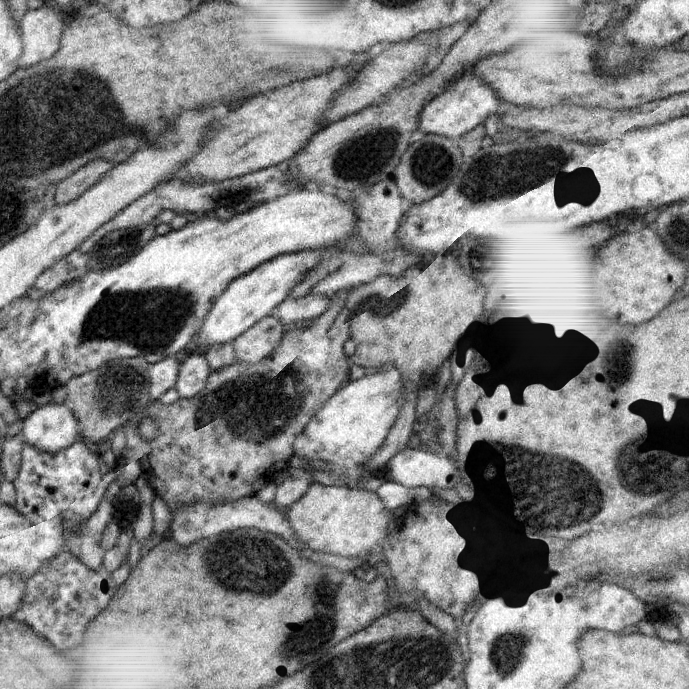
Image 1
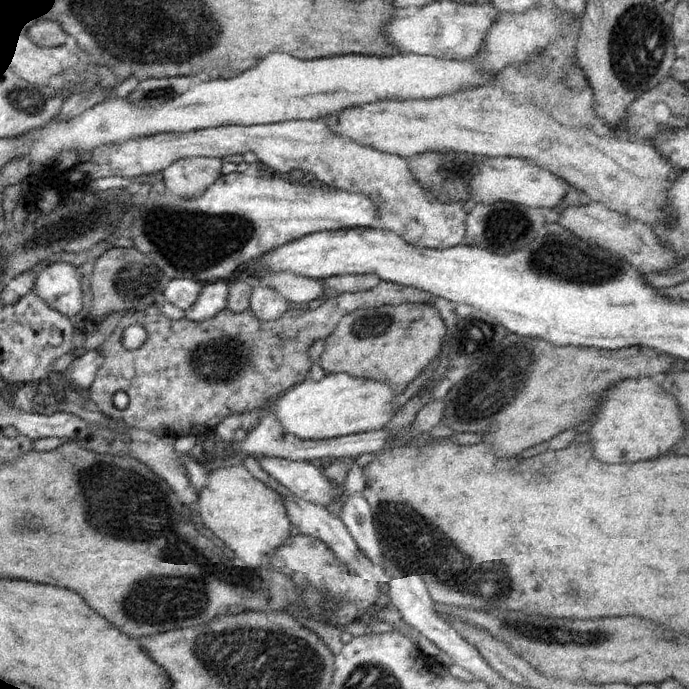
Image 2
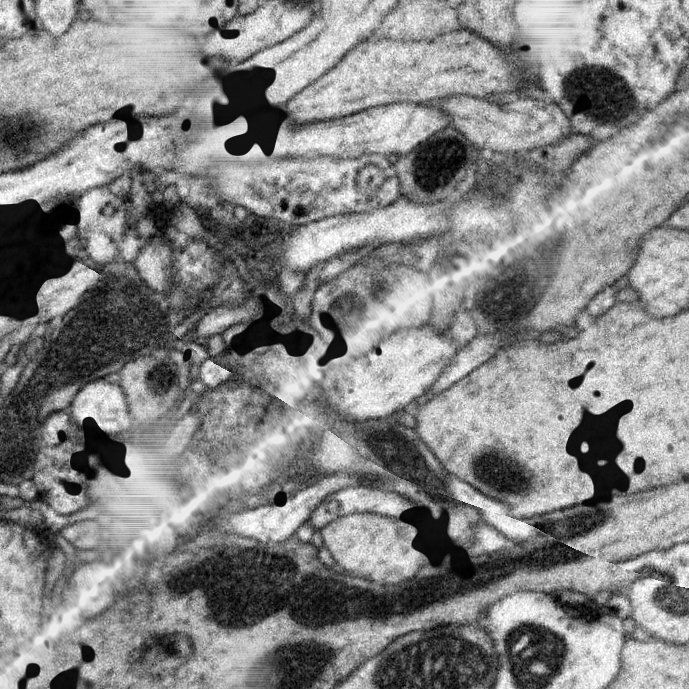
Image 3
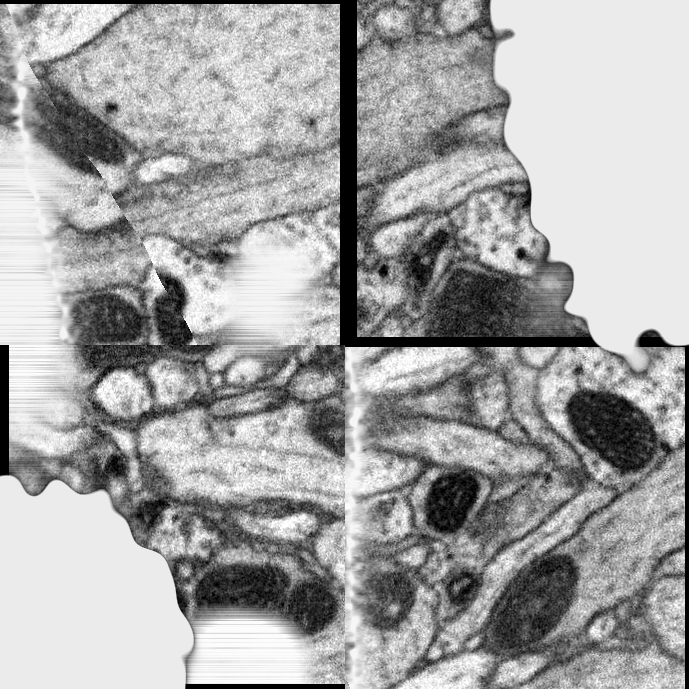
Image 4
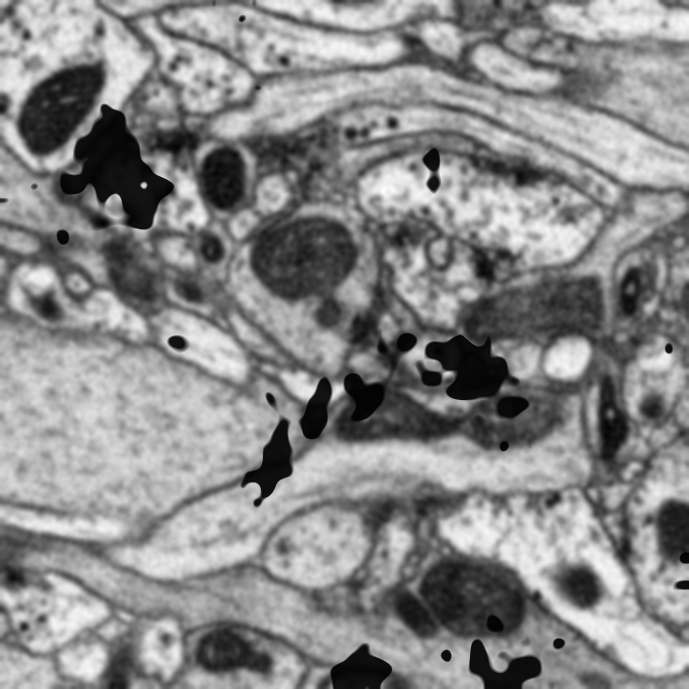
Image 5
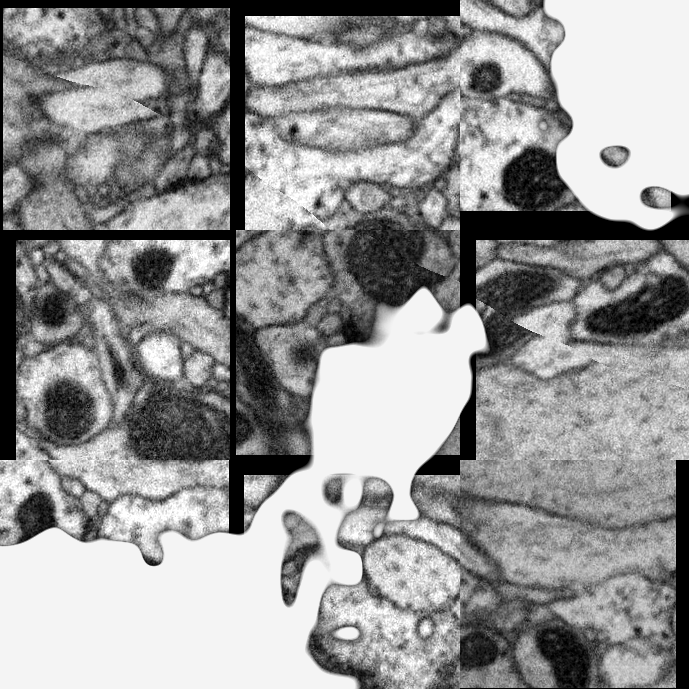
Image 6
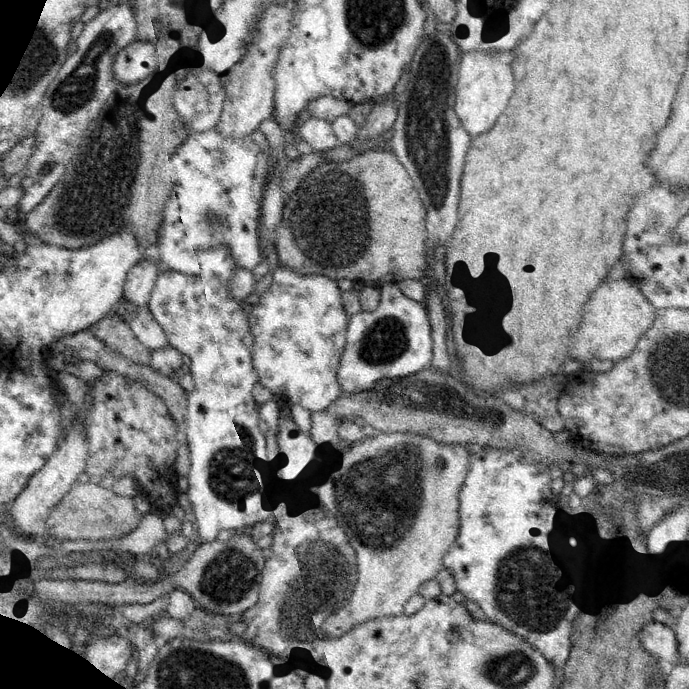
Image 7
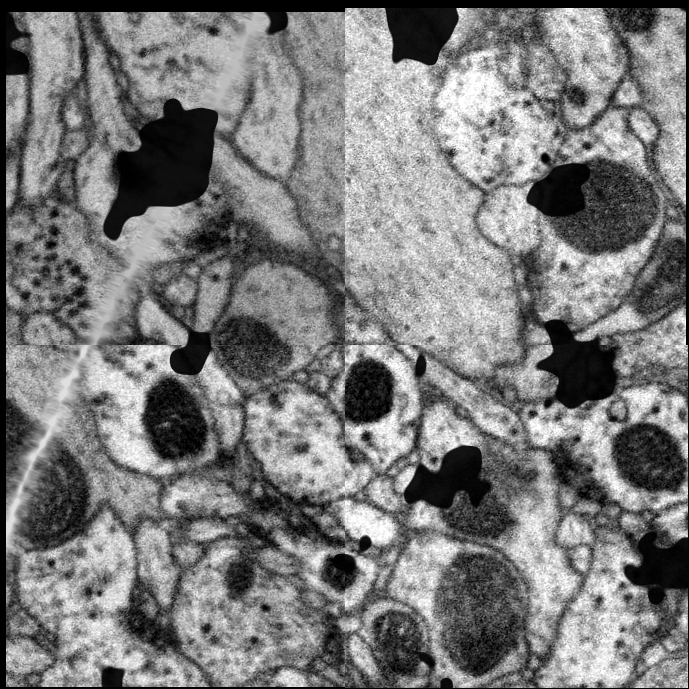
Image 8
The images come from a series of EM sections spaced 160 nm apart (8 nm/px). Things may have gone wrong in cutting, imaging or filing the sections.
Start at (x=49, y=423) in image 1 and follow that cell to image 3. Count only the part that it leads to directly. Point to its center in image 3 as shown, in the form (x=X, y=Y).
(x=101, y=407)

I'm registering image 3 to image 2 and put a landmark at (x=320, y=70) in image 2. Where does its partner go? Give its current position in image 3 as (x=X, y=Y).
(x=195, y=99)

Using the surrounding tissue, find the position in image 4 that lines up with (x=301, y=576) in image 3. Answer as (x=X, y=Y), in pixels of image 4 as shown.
(x=295, y=586)

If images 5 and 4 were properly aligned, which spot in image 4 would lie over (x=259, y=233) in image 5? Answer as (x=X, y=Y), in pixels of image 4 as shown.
(x=417, y=562)

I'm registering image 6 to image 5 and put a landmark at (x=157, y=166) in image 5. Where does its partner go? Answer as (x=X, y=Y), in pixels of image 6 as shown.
(x=499, y=140)

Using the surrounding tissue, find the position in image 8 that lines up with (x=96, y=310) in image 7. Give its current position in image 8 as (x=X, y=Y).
(x=128, y=558)

